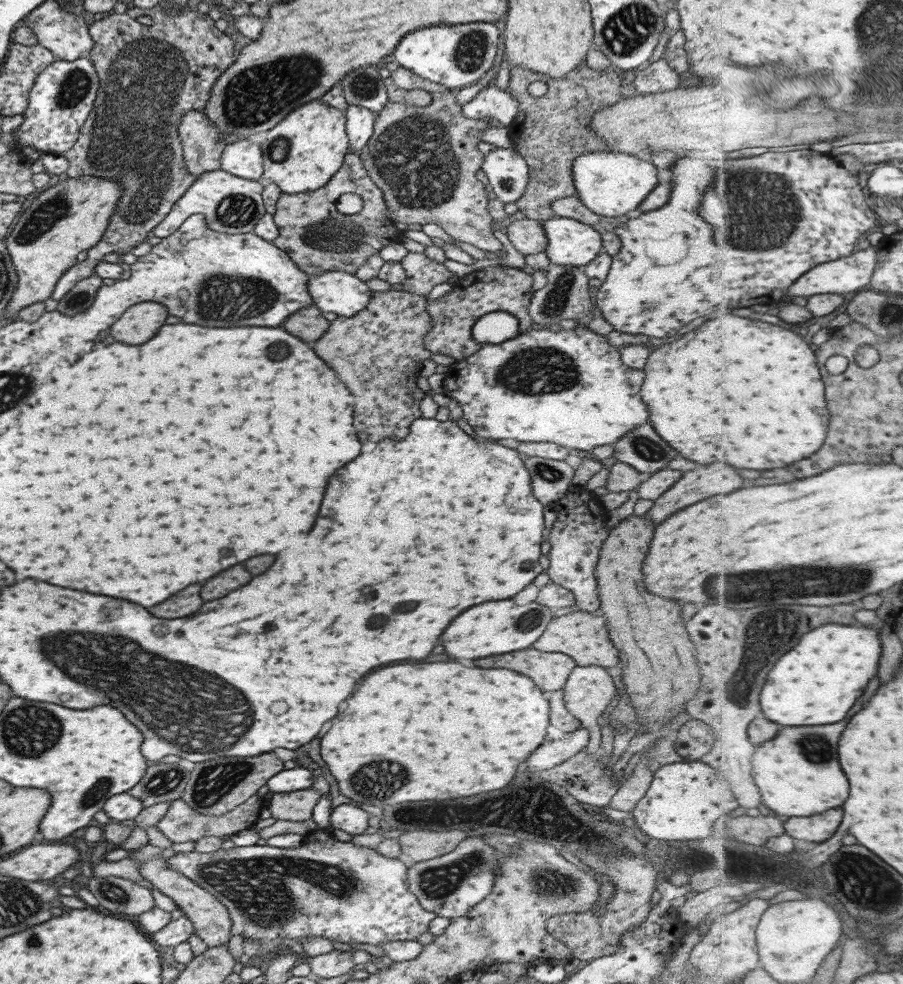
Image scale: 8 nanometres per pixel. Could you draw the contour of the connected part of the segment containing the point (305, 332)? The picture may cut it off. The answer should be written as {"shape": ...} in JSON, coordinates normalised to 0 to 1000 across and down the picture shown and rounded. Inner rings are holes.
{"shape":[[[342,311],[322,319],[311,331],[327,343],[351,346],[364,333],[364,326],[358,323],[351,312]]]}

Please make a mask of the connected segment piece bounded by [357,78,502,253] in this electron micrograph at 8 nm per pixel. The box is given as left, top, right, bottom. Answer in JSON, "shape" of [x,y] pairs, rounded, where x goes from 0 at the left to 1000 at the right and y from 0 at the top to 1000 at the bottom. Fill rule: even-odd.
{"shape":[[[466,79],[466,91],[475,95],[477,98],[477,103],[472,108],[458,108],[451,107],[451,103],[437,104],[434,105],[429,103],[429,106],[415,115],[415,120],[412,128],[412,135],[409,139],[409,142],[399,150],[399,153],[395,154],[403,172],[405,173],[406,179],[413,184],[413,187],[420,191],[423,195],[423,201],[426,204],[426,209],[430,213],[430,218],[436,226],[445,226],[452,228],[484,228],[492,235],[493,238],[497,241],[507,244],[508,246],[517,246],[517,248],[523,248],[533,254],[539,255],[540,257],[547,257],[550,254],[555,254],[556,249],[553,244],[546,241],[546,234],[543,231],[545,227],[544,220],[539,216],[539,197],[537,190],[532,184],[526,182],[526,175],[532,172],[535,155],[526,150],[527,146],[530,144],[530,141],[526,137],[519,137],[519,134],[525,132],[535,132],[535,130],[543,129],[542,126],[530,122],[524,122],[515,120],[509,113],[511,108],[505,105],[505,101],[499,95],[497,95],[497,89],[485,86],[484,84],[478,84],[472,82],[470,79]]]}

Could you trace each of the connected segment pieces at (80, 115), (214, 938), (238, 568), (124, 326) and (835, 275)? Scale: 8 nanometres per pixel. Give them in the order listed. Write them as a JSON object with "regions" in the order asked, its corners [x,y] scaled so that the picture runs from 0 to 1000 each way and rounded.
{"regions":[[[[96,57],[80,63],[62,61],[39,78],[31,93],[25,124],[14,132],[16,143],[48,155],[68,157],[79,150],[96,117],[105,110],[109,77]]],[[[159,859],[155,863],[148,864],[142,872],[156,875],[154,888],[165,895],[171,902],[186,911],[195,919],[196,923],[204,927],[204,930],[212,937],[217,949],[228,959],[229,962],[249,960],[255,952],[255,931],[251,924],[234,909],[224,904],[216,897],[205,892],[202,888],[189,884],[184,880],[184,872],[175,870],[178,863],[168,859]]],[[[260,573],[247,581],[243,581],[240,585],[231,587],[225,596],[220,606],[225,610],[236,610],[236,608],[245,608],[249,604],[254,604],[256,600],[260,600],[262,596],[269,596],[271,591],[276,591],[278,585],[271,581],[271,577],[267,573]]],[[[156,307],[144,311],[134,318],[134,325],[123,331],[123,341],[130,348],[138,350],[158,350],[174,337],[176,331],[183,329],[185,315],[174,307]]],[[[973,249],[963,250],[960,254],[948,255],[942,260],[930,262],[927,265],[914,266],[896,274],[880,291],[874,293],[872,301],[866,305],[876,308],[878,303],[900,302],[905,299],[940,299],[941,297],[950,298],[958,295],[966,289],[967,278],[970,277],[971,265],[973,265]]]]}

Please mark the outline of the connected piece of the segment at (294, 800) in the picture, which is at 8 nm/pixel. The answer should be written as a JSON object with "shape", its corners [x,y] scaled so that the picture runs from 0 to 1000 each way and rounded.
{"shape":[[[344,800],[324,805],[302,806],[293,821],[305,833],[336,835],[343,832],[353,810],[354,806]]]}

